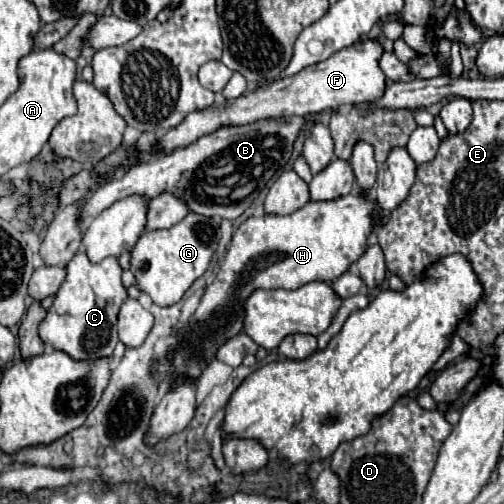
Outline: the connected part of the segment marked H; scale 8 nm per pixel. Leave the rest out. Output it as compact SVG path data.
M347 194L329 202L307 202L287 216L265 214L261 218L247 218L237 228L225 264L205 288L195 314L187 326L175 332L177 344L171 354L171 380L201 378L205 366L215 360L217 350L241 334L241 304L257 288L295 290L315 280L337 280L365 252L367 238L375 230L375 212L375 200L361 200L357 194Z

